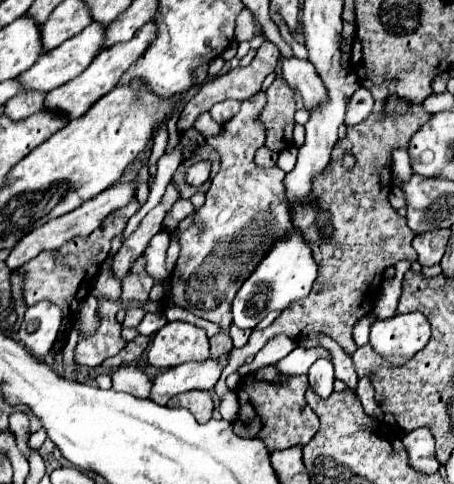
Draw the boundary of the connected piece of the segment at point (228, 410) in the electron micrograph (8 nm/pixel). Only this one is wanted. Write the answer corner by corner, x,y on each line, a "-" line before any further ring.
227,391
221,401
219,401
219,413
223,419
227,421
235,421
237,419
237,413
239,413
239,403
237,403
237,397
233,391

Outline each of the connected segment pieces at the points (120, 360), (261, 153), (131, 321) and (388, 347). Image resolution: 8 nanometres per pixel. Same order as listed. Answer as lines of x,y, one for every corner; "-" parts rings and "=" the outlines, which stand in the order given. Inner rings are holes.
139,335
135,341
131,341
131,343
127,343
127,347
121,351
121,353
117,353
113,359
109,359
107,363
105,363
105,367
109,367
109,369
115,369
115,367
121,367
121,365
127,365
127,363
131,363
133,359
137,359
145,349
147,349
147,345
149,345
149,339
151,337
145,337
145,335
=
261,147
255,155
255,163
259,167
275,167
275,161
277,161
277,153
273,153
271,149
267,147
=
129,309
125,319
123,319
123,327
137,327
143,317
145,317
145,311
141,311
141,309
=
421,313
395,315
385,321
373,321
369,345
391,365
403,365
431,339
429,321

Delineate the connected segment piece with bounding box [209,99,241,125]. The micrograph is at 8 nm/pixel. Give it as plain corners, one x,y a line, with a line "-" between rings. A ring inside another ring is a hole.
221,101
221,103
215,103
213,107
211,107
211,117
219,123
219,125
223,125
225,121
229,121
229,117
233,117
233,113
237,113
237,109
239,109
239,105
241,105
241,101

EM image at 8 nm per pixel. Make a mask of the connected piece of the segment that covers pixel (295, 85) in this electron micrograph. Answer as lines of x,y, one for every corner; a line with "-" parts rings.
281,57
281,75
293,91
301,93
307,109
313,109
313,105
321,105
321,101
325,101
325,87
309,61

